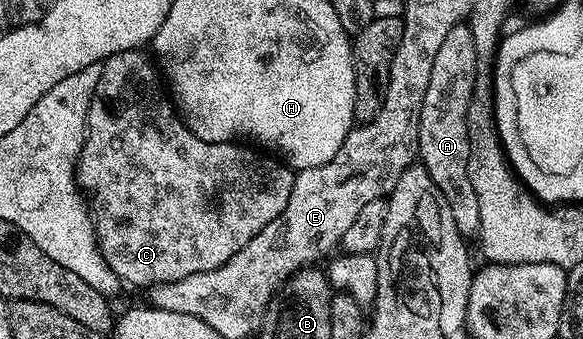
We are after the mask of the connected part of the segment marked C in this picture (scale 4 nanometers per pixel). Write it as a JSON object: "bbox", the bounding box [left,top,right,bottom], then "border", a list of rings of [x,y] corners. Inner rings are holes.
{"bbox":[76,48,296,287],"border":[[[143,48],[122,51],[110,55],[102,62],[104,70],[102,75],[98,75],[98,87],[94,87],[94,95],[90,99],[84,142],[76,164],[76,184],[80,186],[86,198],[86,204],[92,214],[92,223],[96,227],[100,250],[104,253],[106,263],[120,276],[121,282],[128,284],[129,281],[132,285],[151,287],[186,279],[186,275],[214,271],[225,265],[234,255],[238,255],[238,251],[242,251],[242,247],[246,247],[246,243],[250,243],[250,239],[254,239],[258,231],[262,231],[262,227],[266,227],[271,221],[278,219],[278,215],[282,215],[286,203],[290,203],[290,191],[294,187],[296,173],[279,160],[268,155],[261,155],[255,148],[245,147],[240,143],[206,143],[198,139],[198,135],[194,135],[184,126],[169,94],[162,88],[162,77],[153,58],[144,52]]]}

